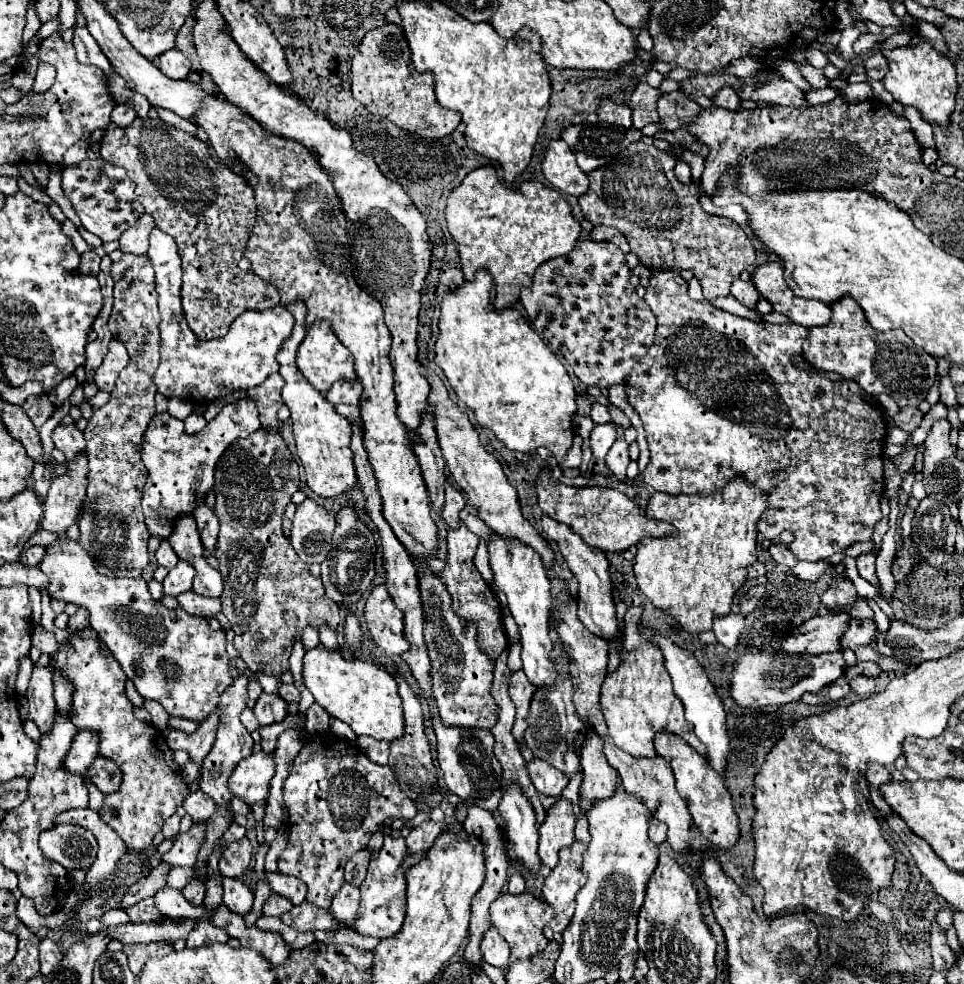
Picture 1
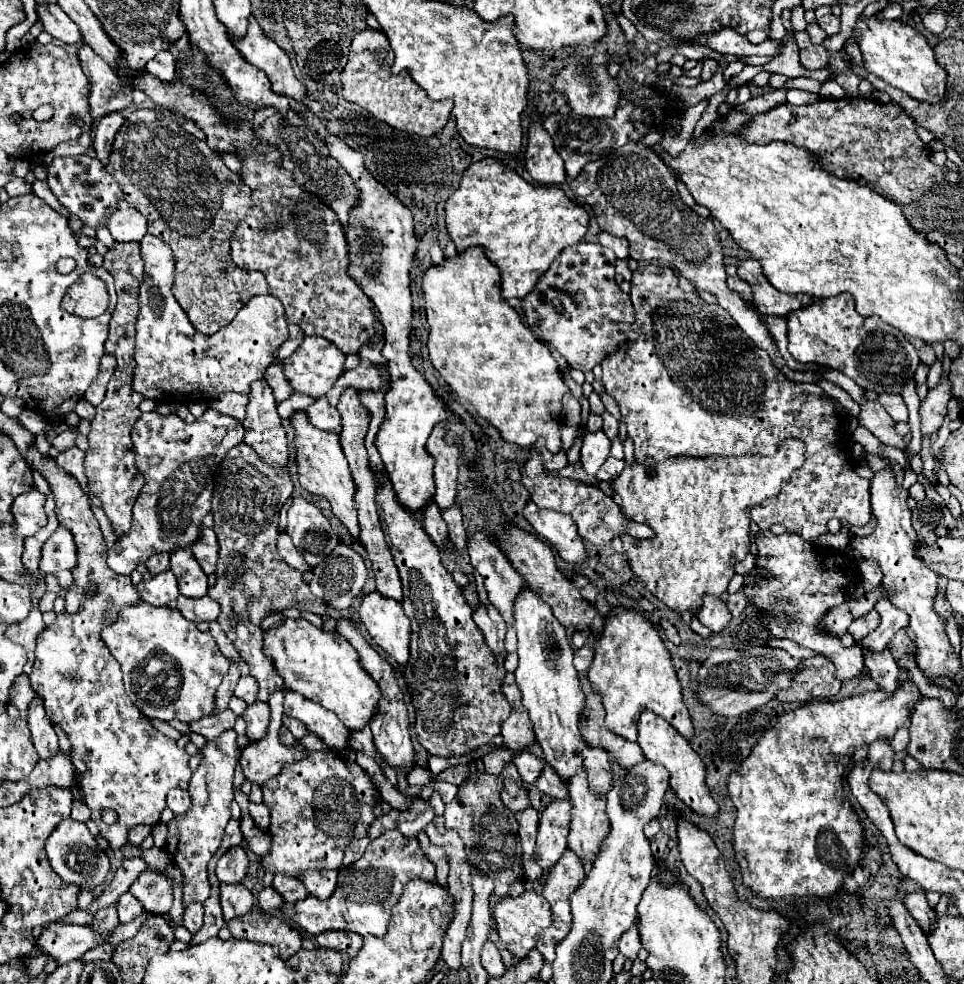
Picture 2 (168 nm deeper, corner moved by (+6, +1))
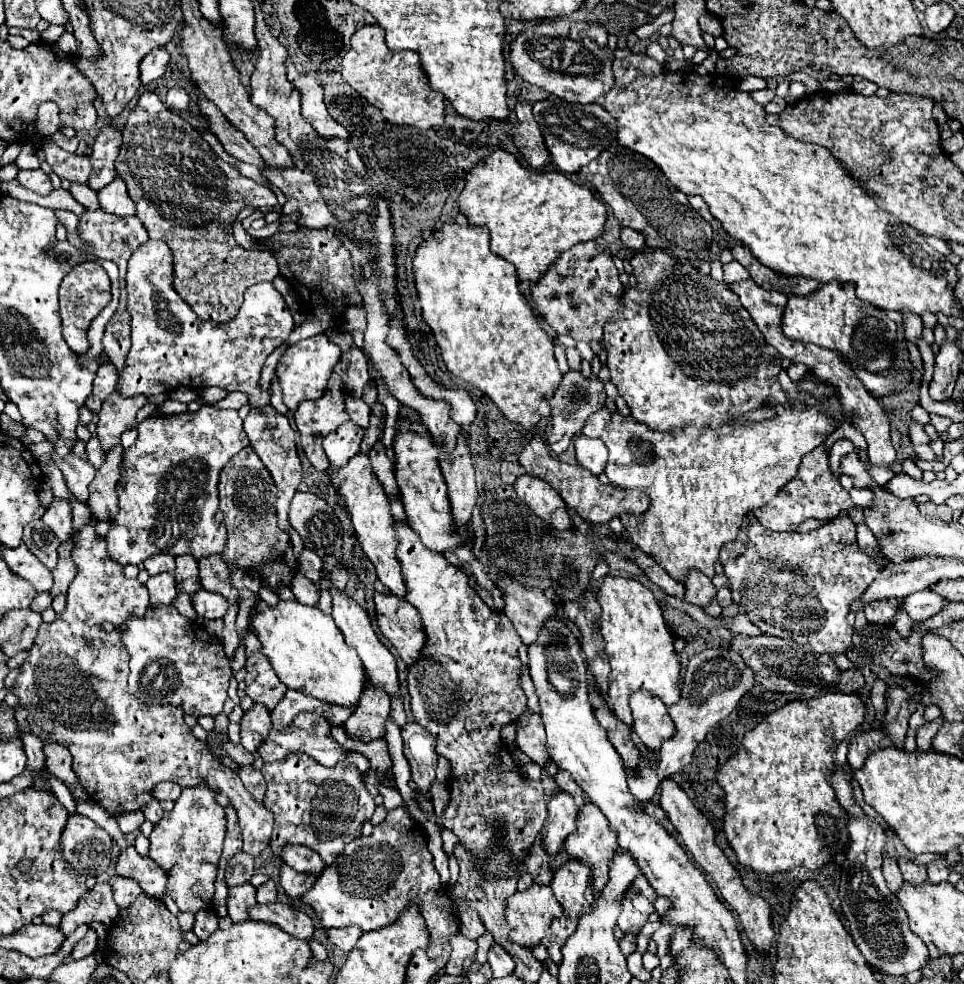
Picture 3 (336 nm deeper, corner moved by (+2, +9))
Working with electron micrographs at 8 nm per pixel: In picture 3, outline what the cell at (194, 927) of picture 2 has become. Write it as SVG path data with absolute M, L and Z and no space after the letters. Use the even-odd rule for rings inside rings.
M209 909L209 911L197 911L195 913L195 925L193 925L193 931L199 939L207 939L215 929L217 929L217 917L215 913Z

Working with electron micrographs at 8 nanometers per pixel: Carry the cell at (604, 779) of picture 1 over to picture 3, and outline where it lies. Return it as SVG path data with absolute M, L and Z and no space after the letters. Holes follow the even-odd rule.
M587 801L579 809L577 833L573 839L565 839L565 849L573 859L579 859L591 869L591 885L595 893L599 893L609 879L607 871L617 849L617 839L615 831L611 831L607 823L607 817L595 807L595 803Z

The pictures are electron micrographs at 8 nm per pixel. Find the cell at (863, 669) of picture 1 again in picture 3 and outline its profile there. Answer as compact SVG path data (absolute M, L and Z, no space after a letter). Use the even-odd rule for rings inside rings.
M927 589L927 591L917 591L915 595L909 595L907 599L903 599L901 609L915 621L925 621L927 617L935 615L939 609L943 607L943 599L939 595L935 595L935 591Z

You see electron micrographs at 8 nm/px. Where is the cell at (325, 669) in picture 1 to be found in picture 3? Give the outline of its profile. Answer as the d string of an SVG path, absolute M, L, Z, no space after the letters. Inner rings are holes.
M259 601L251 611L251 629L261 641L261 653L269 657L277 677L289 687L305 695L355 709L365 687L367 675L355 649L347 647L343 633L337 629L331 615L325 615L319 607L309 607L299 601L279 601L277 607L269 607Z

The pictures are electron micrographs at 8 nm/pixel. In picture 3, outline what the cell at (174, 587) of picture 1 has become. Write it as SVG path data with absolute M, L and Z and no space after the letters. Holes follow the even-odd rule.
M159 573L149 577L145 583L149 589L151 603L155 605L171 605L171 601L177 597L177 587L175 587L175 575L173 573Z

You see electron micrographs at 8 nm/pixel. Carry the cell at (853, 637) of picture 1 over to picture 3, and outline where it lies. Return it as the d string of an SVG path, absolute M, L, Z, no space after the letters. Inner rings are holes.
M885 599L885 601L875 601L865 609L865 617L871 625L875 623L887 623L893 619L893 615L897 613L899 607L899 599Z

